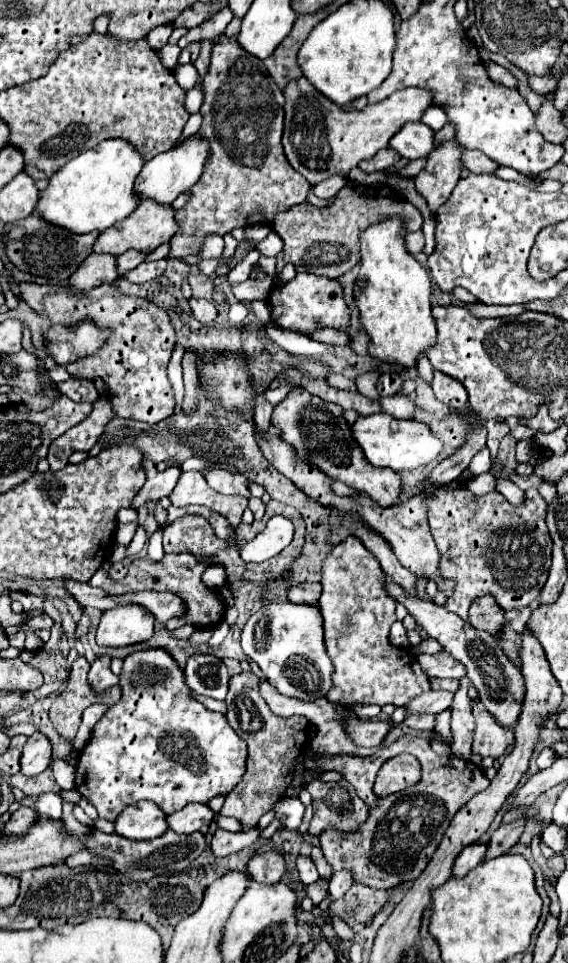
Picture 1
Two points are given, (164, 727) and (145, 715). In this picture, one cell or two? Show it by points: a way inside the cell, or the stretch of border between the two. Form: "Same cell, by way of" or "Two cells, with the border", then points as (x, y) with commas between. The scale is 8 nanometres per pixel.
Same cell, by way of (156, 716)

